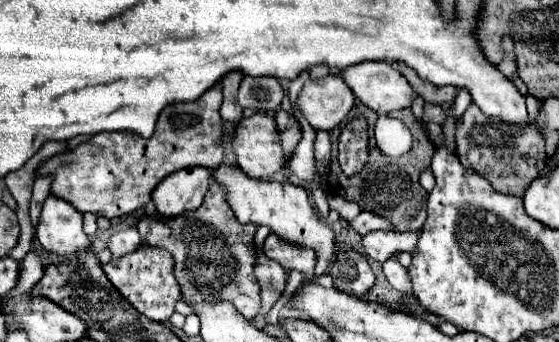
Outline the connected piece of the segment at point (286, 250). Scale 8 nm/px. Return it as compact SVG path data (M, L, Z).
M270 233L264 241L264 255L268 259L278 261L286 271L296 269L296 271L306 273L308 277L314 277L316 253L310 247L282 241L276 233Z

